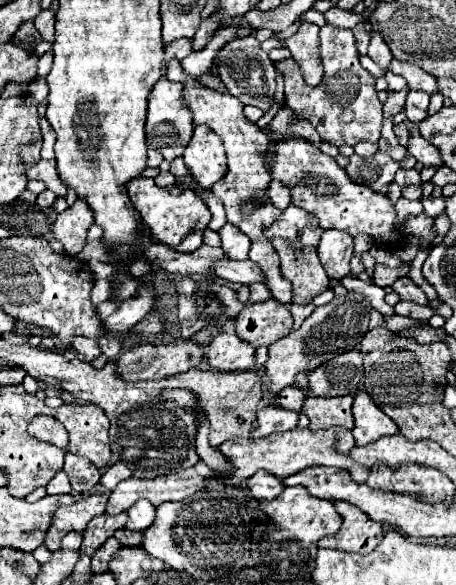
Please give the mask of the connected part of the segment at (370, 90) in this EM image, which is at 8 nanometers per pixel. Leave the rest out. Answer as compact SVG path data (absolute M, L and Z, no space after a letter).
M323 26L321 28L321 60L325 66L325 78L321 86L309 88L301 76L301 70L293 58L275 62L275 68L285 80L285 104L295 112L295 118L309 120L319 132L323 142L333 146L355 146L361 140L379 142L383 126L383 104L377 98L375 78L361 66L359 52L351 30Z

